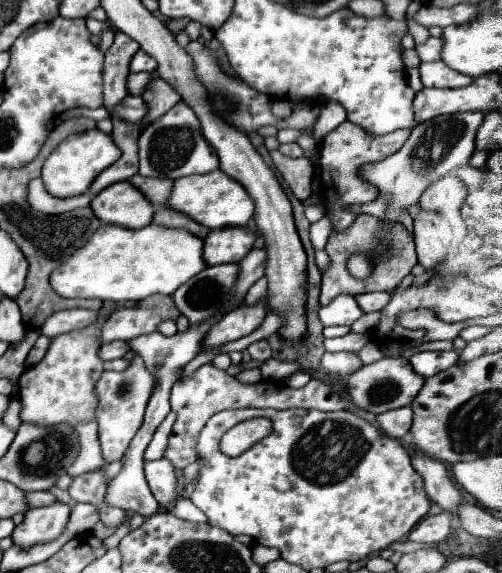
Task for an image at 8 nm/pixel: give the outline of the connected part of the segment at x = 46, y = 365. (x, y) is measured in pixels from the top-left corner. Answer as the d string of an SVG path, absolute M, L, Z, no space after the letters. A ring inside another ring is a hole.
M102 315L102 319L98 319L94 327L88 327L84 331L70 331L54 337L46 357L38 365L28 367L18 381L22 423L34 423L40 427L54 427L60 423L68 423L68 427L76 433L80 441L80 451L74 463L68 467L70 477L104 467L98 441L98 421L96 421L96 407L98 407L96 383L104 371L102 359L98 359L98 347L100 347L98 327L102 327L104 319L106 317Z

